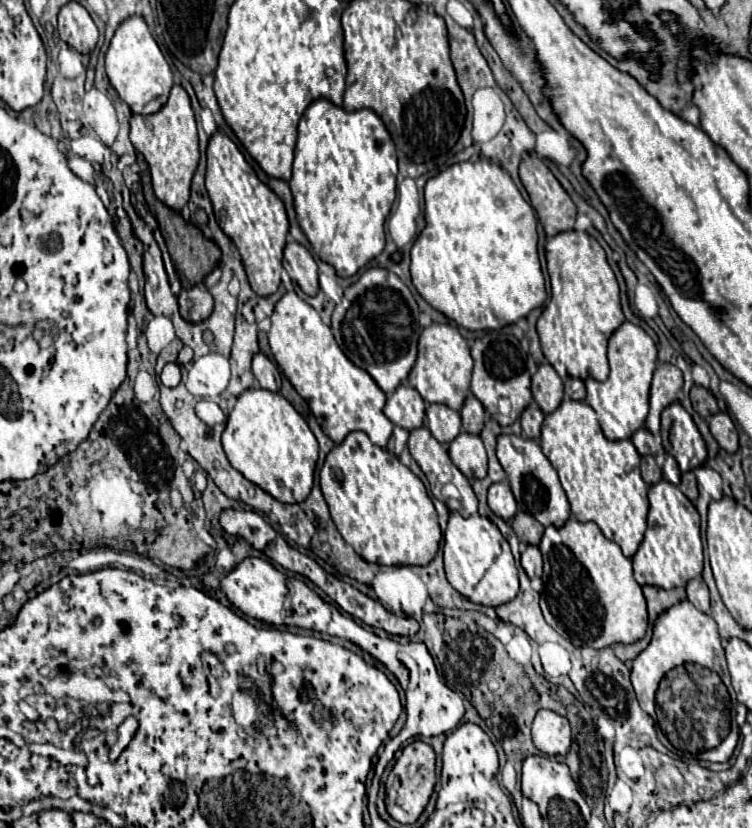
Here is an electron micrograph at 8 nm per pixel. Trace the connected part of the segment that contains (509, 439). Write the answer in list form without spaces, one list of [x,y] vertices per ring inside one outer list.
[[[502,433],[496,439],[496,455],[498,455],[502,469],[506,471],[508,483],[512,487],[516,501],[518,501],[518,509],[532,515],[544,527],[564,525],[564,521],[570,517],[570,503],[568,503],[568,497],[560,485],[558,473],[552,467],[550,459],[542,453],[540,443],[536,439],[528,439],[524,435]]]

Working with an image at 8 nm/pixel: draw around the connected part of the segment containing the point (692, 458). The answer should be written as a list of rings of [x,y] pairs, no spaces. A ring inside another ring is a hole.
[[[678,401],[662,411],[662,431],[664,441],[670,445],[670,453],[676,457],[682,471],[696,469],[706,461],[704,439],[688,411]]]

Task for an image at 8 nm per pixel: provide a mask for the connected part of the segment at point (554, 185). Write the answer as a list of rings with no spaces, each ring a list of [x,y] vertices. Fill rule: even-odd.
[[[528,153],[522,163],[520,163],[520,181],[526,187],[530,195],[530,203],[538,213],[540,223],[544,225],[544,231],[548,237],[564,231],[564,229],[574,229],[574,219],[576,219],[576,205],[572,203],[570,195],[564,191],[564,187],[558,183],[558,179],[552,175],[552,171],[544,165],[536,153]]]

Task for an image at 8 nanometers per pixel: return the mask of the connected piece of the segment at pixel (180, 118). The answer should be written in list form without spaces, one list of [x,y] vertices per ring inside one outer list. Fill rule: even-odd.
[[[174,85],[168,101],[162,105],[160,111],[150,113],[150,115],[132,115],[130,117],[130,141],[134,149],[144,155],[150,167],[156,197],[162,203],[166,203],[170,209],[180,211],[188,203],[190,181],[200,159],[196,119],[190,107],[188,93],[180,85]]]

